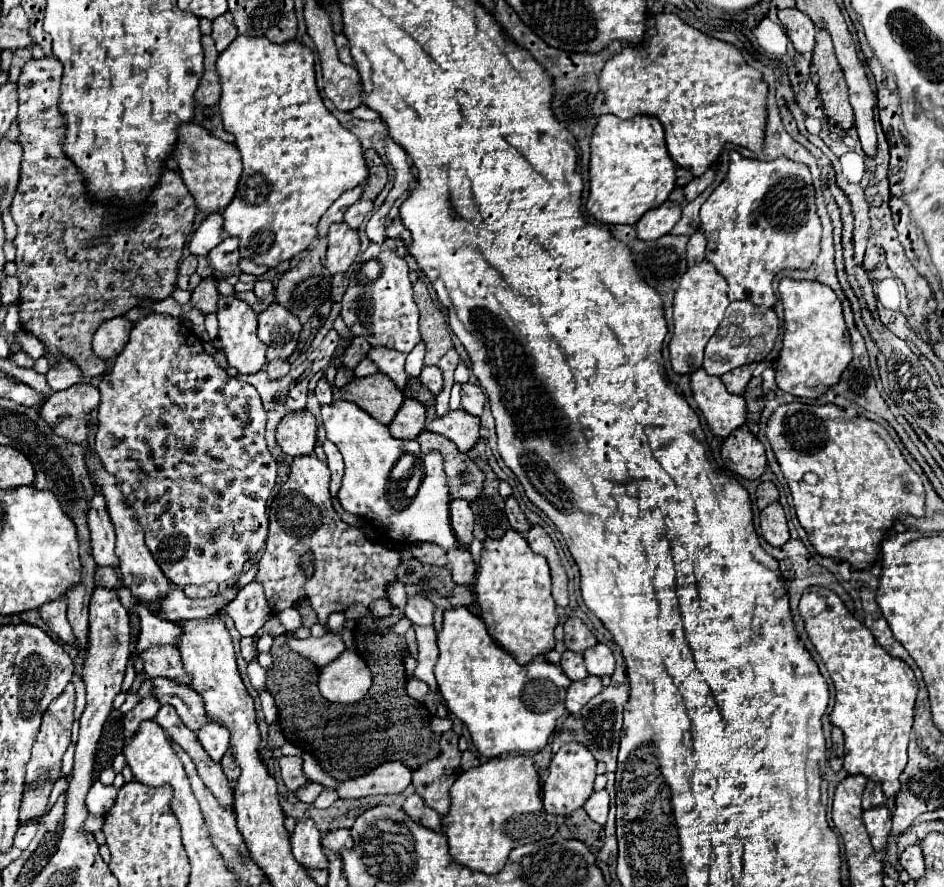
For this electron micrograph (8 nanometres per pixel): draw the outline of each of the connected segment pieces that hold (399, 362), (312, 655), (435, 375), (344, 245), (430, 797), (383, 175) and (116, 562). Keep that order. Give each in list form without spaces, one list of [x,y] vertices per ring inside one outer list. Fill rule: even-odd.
[[[378,347],[378,349],[370,349],[368,357],[376,363],[376,367],[380,369],[380,373],[388,375],[398,389],[404,389],[408,383],[408,373],[404,371],[404,353],[398,351],[390,351],[386,347]]]
[[[326,633],[322,637],[310,637],[306,641],[294,639],[290,635],[286,635],[286,639],[288,639],[288,645],[292,649],[300,651],[300,655],[308,657],[318,667],[328,665],[330,661],[334,661],[346,649],[344,639],[340,635],[336,635],[336,633]]]
[[[424,367],[422,369],[422,375],[420,375],[420,381],[434,393],[438,395],[440,389],[442,389],[442,371],[438,367]]]
[[[334,223],[328,231],[328,253],[326,269],[334,273],[344,273],[354,263],[360,251],[358,231],[350,229],[346,223]]]
[[[448,731],[440,739],[440,755],[414,771],[416,793],[440,815],[450,809],[450,785],[460,775],[460,755],[458,735]]]
[[[374,155],[368,161],[368,167],[370,167],[370,177],[368,177],[366,185],[364,185],[362,197],[364,199],[376,199],[376,195],[384,189],[386,181],[388,181],[388,173],[386,173],[386,165],[382,163],[382,159],[378,155]]]
[[[96,491],[92,499],[92,509],[88,511],[88,527],[92,533],[92,555],[100,567],[120,567],[120,559],[114,553],[116,533],[106,511],[104,497]]]

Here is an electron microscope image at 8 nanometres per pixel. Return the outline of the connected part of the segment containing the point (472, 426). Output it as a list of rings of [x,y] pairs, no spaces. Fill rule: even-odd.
[[[458,409],[428,421],[426,429],[452,439],[460,453],[468,453],[480,439],[480,417],[472,417],[470,413],[464,413],[464,409]]]

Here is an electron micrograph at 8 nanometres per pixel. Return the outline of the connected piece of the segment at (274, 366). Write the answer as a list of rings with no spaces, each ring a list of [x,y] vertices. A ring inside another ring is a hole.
[[[284,359],[284,361],[270,361],[268,365],[266,365],[266,371],[268,371],[268,377],[270,379],[278,379],[278,377],[282,377],[282,375],[286,375],[288,371],[290,371],[290,363]]]

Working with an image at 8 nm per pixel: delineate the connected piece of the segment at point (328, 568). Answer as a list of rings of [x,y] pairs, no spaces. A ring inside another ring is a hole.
[[[300,455],[300,457],[294,457],[290,465],[288,481],[280,487],[278,495],[272,501],[272,509],[268,513],[270,533],[266,541],[266,551],[260,559],[260,569],[256,573],[256,579],[264,585],[266,601],[274,613],[280,613],[292,607],[298,599],[304,597],[312,603],[320,623],[326,623],[328,615],[334,611],[344,611],[354,603],[370,605],[374,599],[386,597],[386,589],[396,581],[396,567],[400,565],[400,555],[380,543],[368,541],[358,527],[344,523],[332,507],[328,483],[330,483],[330,473],[328,473],[326,461],[320,461],[316,455]],[[304,553],[314,555],[316,569],[312,577],[306,577],[304,573],[304,567],[302,567]]]

